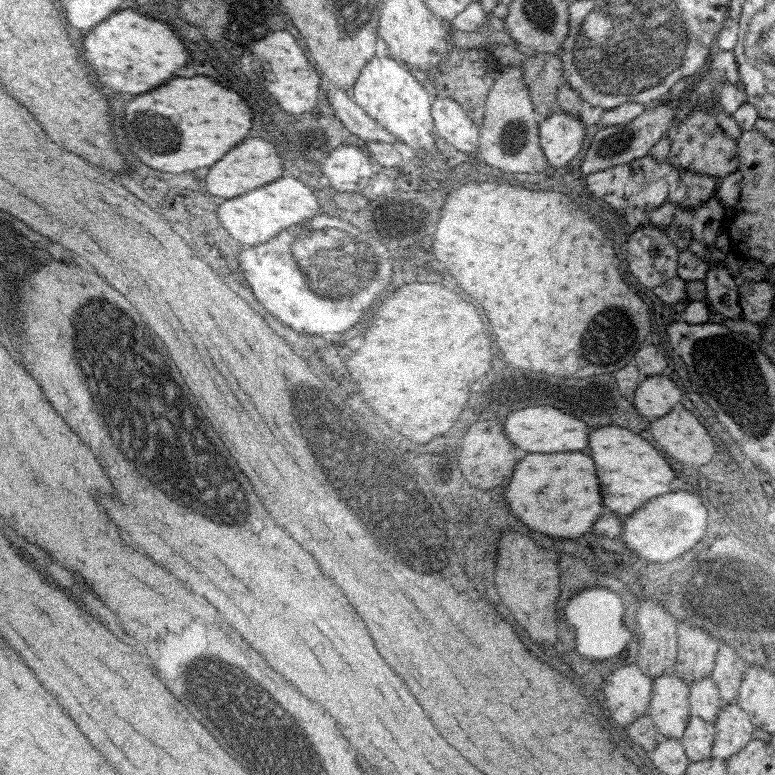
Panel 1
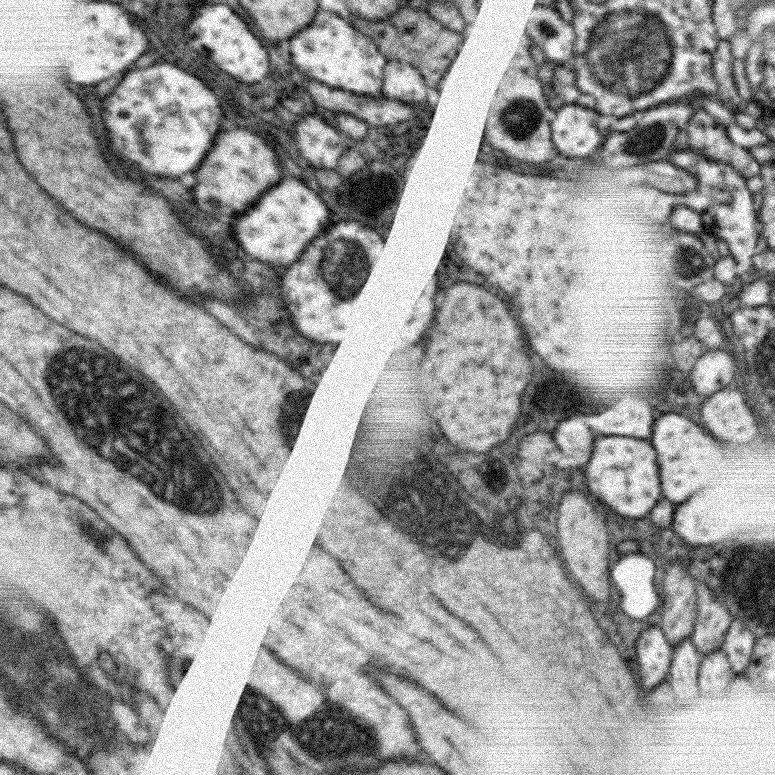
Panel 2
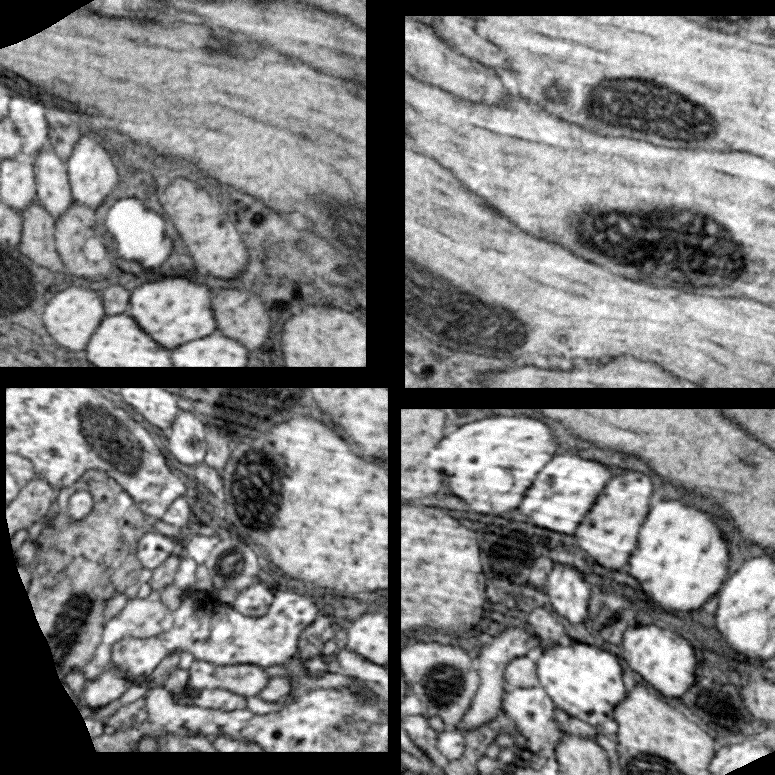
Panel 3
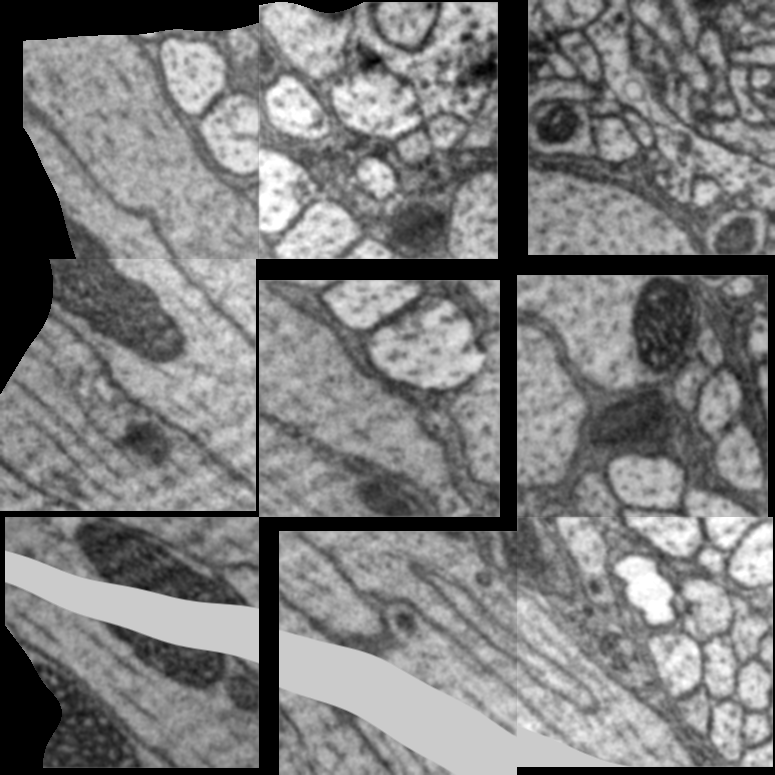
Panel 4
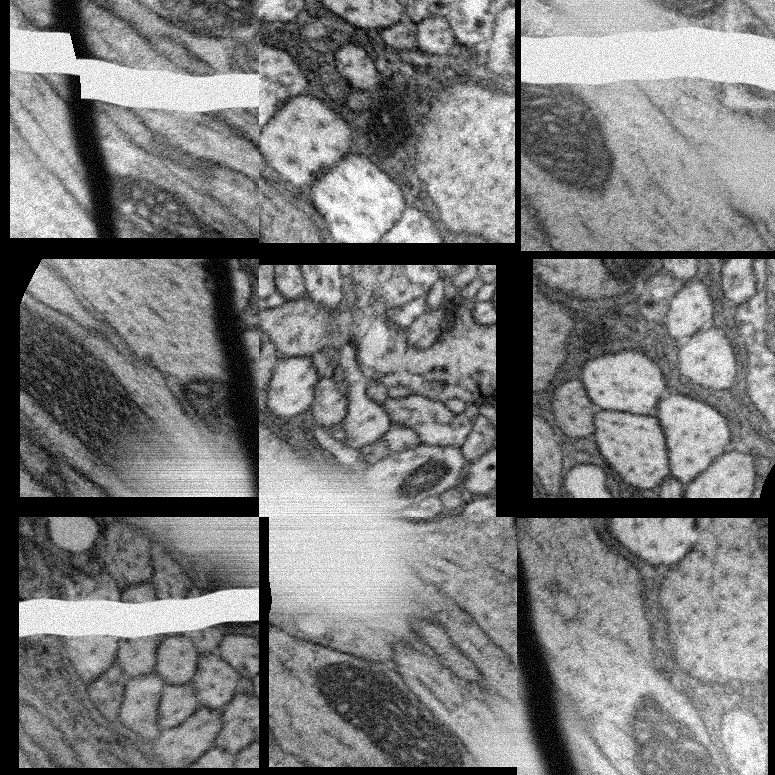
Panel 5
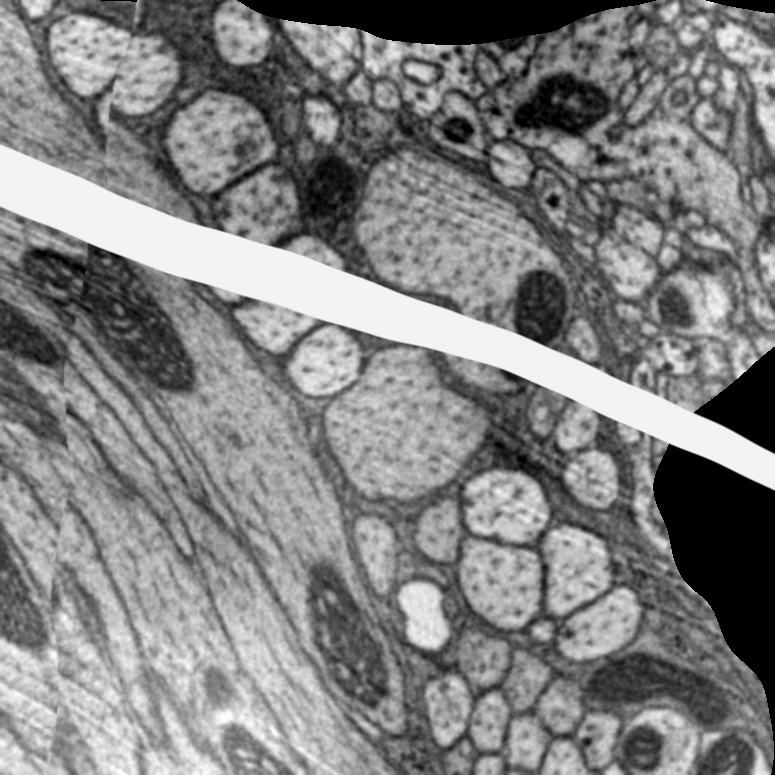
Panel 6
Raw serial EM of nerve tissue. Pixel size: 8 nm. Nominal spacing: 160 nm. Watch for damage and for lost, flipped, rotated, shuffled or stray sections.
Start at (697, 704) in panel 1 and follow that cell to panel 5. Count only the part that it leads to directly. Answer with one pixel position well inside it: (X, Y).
(178, 659)

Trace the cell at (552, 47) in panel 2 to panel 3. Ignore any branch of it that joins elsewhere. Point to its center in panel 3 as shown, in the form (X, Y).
(373, 674)

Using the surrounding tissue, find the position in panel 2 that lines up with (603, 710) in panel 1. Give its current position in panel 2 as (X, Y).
(642, 689)

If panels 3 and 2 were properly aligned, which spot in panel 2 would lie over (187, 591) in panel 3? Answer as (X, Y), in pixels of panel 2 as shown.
(740, 243)

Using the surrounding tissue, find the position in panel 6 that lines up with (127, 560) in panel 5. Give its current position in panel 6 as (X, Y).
(488, 682)

